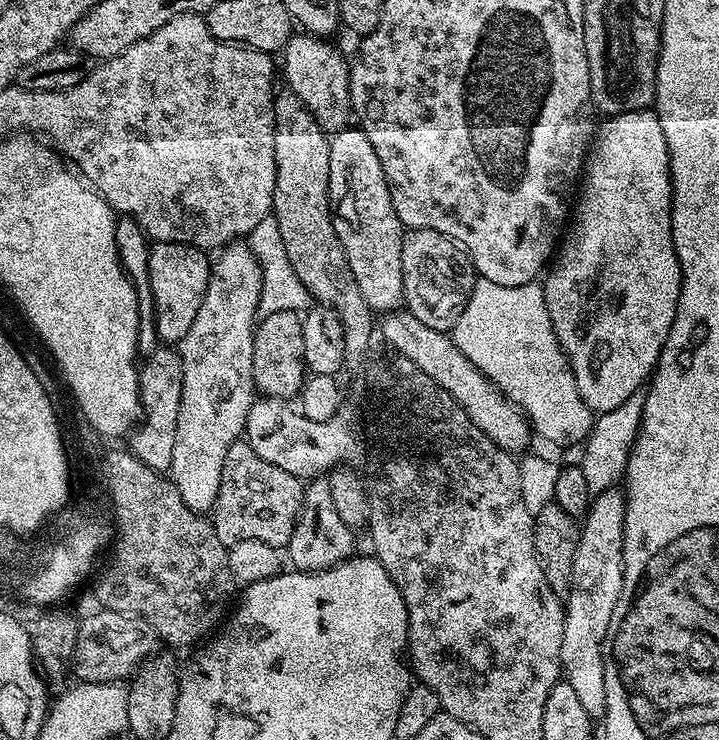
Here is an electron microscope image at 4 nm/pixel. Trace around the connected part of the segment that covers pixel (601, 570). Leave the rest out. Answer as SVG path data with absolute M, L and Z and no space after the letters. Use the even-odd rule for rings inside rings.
M619 487L595 493L588 515L580 524L571 586L564 602L562 647L559 650L561 671L565 683L573 687L581 705L594 720L603 717L605 711L604 644L624 577L625 499L625 493Z

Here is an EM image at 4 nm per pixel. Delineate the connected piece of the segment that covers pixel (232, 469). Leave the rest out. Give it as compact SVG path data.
M237 442L226 450L222 482L218 486L218 498L212 507L210 521L218 538L227 546L254 538L283 549L296 525L303 497L301 477L286 474L286 470L279 466L270 466L266 458L258 458L258 454L254 454L247 442Z

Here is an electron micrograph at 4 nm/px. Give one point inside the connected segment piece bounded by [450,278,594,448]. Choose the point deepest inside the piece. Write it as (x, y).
(505, 331)

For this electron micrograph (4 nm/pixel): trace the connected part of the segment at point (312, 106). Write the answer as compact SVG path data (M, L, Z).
M294 34L286 42L286 46L282 49L282 57L284 56L284 68L282 64L282 76L284 72L284 80L287 91L293 92L302 102L302 106L313 116L318 122L318 126L325 134L335 134L343 128L349 127L350 121L353 119L352 99L350 98L350 82L348 81L349 61L344 60L344 56L338 49L332 45L327 39L319 36L310 36L307 34Z

